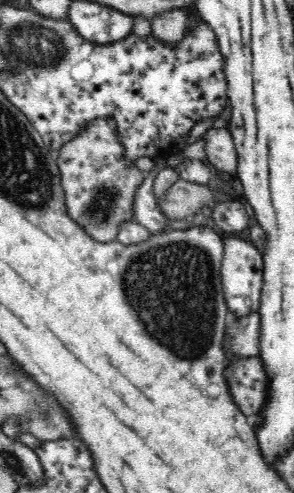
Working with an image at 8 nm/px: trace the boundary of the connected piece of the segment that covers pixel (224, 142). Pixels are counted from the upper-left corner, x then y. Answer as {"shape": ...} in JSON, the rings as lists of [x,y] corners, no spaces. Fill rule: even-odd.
{"shape":[[[213,125],[200,138],[203,140],[207,158],[214,168],[221,172],[235,174],[238,165],[237,149],[227,128],[215,128]]]}

